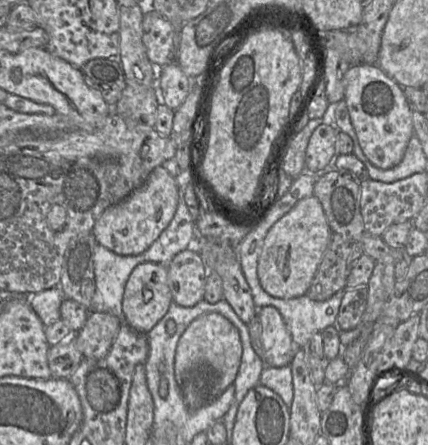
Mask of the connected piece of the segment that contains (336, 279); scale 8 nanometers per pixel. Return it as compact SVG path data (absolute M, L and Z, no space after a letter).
M330 171L316 180L313 195L322 204L331 230L330 243L323 254L306 295L315 301L325 301L346 288L346 280L358 259L364 254L364 221L360 208L360 183L349 174Z

